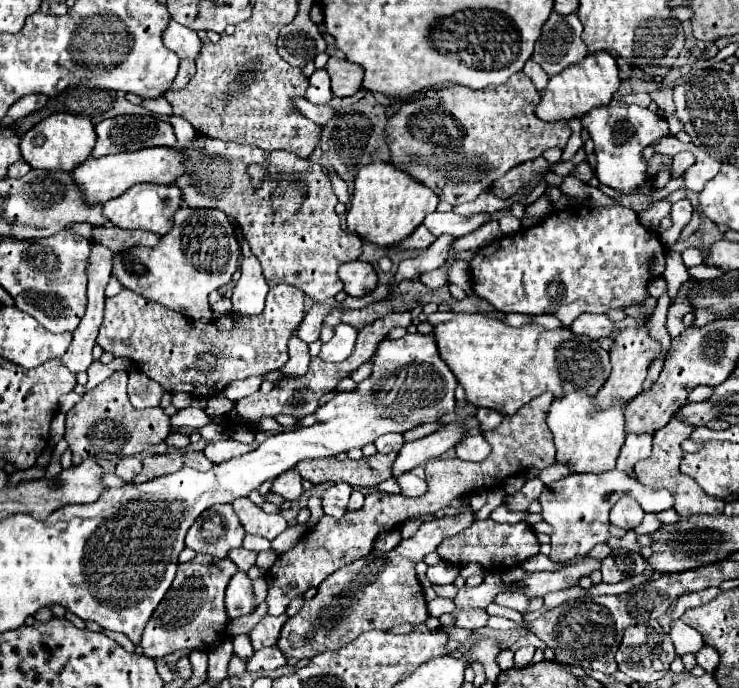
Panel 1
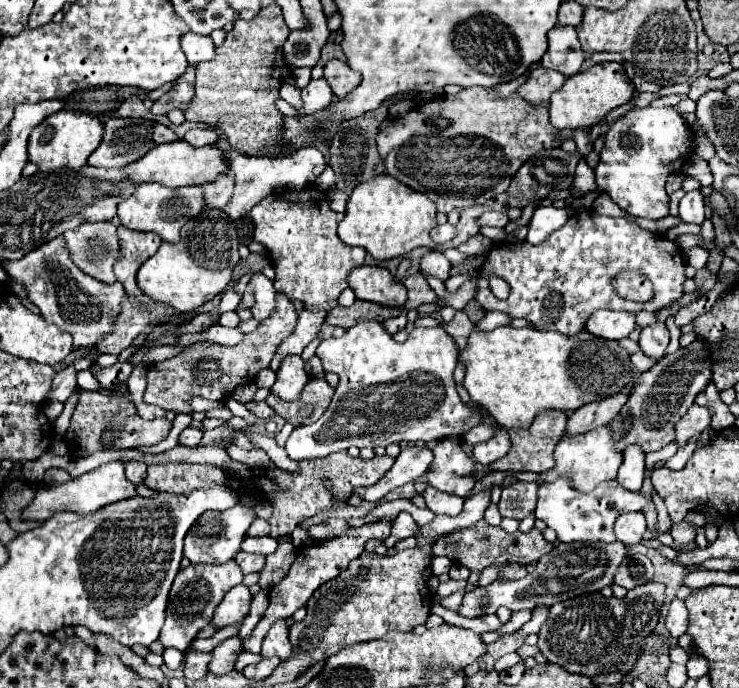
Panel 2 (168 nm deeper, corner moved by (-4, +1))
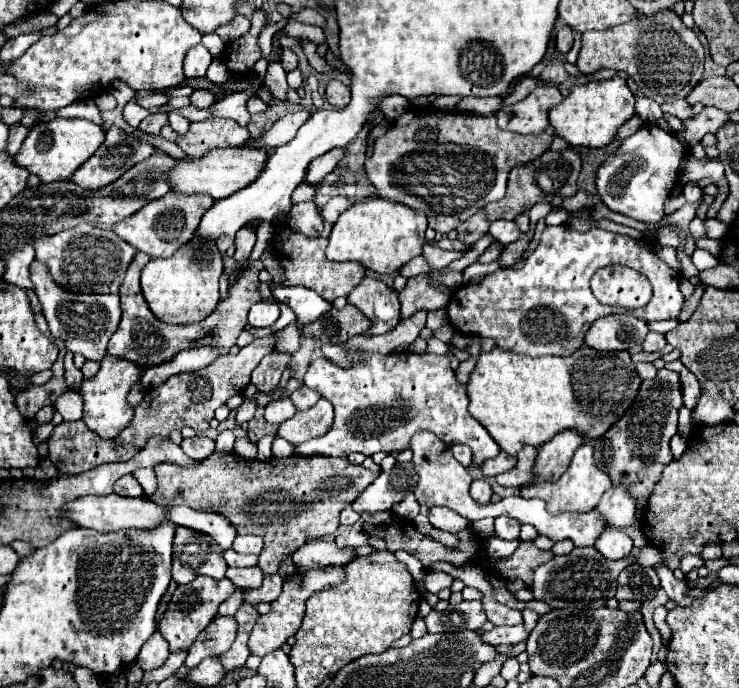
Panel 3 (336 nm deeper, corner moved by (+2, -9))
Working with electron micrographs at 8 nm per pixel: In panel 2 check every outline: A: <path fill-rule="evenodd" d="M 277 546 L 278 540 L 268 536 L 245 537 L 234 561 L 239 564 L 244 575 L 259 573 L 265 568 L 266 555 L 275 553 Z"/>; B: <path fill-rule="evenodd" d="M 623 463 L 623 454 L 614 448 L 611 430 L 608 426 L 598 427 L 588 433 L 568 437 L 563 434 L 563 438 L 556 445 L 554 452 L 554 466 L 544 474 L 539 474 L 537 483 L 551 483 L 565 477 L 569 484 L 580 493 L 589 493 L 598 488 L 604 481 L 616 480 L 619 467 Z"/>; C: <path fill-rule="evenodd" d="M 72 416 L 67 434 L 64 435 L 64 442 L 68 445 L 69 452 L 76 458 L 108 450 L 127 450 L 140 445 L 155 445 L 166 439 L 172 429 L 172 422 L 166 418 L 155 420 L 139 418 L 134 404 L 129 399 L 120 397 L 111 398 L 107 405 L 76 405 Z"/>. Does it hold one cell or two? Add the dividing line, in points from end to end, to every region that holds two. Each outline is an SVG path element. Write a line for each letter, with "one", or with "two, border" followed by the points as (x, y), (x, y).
A: two, border (239, 550), (259, 553), (265, 556)
B: one
C: one

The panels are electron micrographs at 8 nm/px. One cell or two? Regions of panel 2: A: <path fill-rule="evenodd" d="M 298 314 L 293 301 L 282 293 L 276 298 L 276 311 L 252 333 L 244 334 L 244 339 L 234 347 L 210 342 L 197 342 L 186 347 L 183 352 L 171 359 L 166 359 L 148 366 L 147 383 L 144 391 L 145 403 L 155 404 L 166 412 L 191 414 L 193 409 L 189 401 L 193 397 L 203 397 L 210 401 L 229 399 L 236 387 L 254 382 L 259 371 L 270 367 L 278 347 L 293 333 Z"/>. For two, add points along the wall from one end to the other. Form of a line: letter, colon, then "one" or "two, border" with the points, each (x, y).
A: one

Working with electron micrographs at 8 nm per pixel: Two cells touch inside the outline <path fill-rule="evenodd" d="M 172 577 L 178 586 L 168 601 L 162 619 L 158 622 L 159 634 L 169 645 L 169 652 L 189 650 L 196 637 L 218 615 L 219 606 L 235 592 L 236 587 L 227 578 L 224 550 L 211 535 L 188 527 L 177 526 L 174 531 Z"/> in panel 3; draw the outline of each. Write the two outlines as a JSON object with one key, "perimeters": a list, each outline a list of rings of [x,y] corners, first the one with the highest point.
{"perimeters":[[[[177,526],[172,550],[172,577],[178,585],[186,585],[198,576],[219,580],[226,576],[224,550],[207,533]]],[[[198,576],[186,585],[178,585],[168,601],[162,619],[158,622],[159,634],[169,645],[169,652],[189,650],[196,637],[205,630],[210,621],[218,615],[219,606],[235,592],[236,587],[227,576],[223,579],[213,579],[208,576]]]]}

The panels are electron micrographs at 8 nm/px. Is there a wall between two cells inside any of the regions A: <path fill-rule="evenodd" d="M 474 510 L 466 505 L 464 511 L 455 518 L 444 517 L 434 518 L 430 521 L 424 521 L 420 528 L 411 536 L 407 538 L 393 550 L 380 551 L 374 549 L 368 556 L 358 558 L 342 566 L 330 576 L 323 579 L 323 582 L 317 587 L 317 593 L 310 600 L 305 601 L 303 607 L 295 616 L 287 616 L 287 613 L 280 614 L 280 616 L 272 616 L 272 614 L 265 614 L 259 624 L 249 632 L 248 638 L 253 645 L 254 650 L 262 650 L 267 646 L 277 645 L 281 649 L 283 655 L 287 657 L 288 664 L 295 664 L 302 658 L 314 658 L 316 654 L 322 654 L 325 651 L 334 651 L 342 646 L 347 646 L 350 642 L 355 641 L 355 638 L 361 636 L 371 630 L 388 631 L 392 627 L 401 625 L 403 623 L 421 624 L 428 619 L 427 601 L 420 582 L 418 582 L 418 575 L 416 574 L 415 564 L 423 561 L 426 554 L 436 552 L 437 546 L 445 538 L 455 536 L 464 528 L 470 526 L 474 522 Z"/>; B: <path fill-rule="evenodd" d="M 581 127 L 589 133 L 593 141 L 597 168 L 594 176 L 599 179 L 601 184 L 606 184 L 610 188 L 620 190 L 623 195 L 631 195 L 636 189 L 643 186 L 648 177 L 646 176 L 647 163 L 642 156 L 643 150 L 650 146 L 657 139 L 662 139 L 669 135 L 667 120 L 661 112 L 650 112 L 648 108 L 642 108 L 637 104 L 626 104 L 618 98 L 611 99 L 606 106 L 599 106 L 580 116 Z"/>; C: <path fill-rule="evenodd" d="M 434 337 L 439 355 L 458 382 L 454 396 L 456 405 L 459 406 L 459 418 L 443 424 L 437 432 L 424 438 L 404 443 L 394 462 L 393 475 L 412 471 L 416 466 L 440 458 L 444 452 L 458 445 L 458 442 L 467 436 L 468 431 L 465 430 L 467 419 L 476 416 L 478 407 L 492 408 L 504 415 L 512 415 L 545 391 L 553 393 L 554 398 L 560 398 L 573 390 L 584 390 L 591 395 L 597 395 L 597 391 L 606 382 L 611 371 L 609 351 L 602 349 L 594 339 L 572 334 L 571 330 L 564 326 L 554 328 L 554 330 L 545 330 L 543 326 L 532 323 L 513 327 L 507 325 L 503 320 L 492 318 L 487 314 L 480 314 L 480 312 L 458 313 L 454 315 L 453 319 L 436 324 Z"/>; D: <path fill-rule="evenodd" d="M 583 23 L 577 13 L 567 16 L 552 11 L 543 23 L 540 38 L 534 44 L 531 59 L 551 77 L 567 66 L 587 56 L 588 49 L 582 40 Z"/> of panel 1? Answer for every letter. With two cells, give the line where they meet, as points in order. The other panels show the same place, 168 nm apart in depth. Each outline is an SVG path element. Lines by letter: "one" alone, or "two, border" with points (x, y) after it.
A: two, border (289, 617), (282, 625), (276, 644)
B: one
C: two, border (458, 384), (464, 389), (465, 397), (477, 407)
D: one

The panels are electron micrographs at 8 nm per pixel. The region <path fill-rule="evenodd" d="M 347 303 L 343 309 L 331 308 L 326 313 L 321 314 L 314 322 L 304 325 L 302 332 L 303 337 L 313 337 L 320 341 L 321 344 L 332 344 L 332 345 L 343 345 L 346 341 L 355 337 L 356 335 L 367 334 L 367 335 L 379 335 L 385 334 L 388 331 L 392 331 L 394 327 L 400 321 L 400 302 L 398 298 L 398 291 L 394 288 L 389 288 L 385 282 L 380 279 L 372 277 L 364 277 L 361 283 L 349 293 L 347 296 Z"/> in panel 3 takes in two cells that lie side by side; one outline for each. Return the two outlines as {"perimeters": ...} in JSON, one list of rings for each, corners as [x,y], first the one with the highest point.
{"perimeters":[[[[365,276],[349,293],[347,301],[372,323],[367,335],[385,334],[392,331],[400,321],[398,291],[389,288],[380,279]]],[[[347,303],[343,309],[329,309],[300,331],[303,337],[313,337],[321,344],[343,345],[351,337],[367,334],[371,326],[365,314]]]]}

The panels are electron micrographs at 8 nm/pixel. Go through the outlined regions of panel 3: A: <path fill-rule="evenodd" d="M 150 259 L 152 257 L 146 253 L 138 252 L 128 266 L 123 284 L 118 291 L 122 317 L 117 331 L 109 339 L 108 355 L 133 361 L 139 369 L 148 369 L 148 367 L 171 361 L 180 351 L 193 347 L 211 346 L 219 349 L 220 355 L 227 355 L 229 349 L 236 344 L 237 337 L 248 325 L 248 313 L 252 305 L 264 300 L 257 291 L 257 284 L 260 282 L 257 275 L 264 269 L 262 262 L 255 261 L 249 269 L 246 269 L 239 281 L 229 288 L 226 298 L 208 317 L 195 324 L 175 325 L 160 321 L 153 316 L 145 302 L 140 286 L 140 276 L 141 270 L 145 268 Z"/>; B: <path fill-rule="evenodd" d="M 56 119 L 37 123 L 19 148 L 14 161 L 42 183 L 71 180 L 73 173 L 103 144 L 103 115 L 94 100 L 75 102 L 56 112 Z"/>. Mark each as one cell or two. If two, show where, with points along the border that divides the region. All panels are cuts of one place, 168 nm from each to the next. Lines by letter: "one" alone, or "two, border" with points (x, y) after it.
A: one
B: two, border (57, 117), (87, 118), (102, 127)

